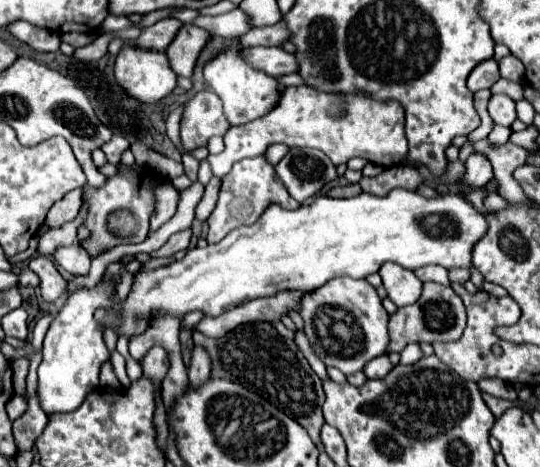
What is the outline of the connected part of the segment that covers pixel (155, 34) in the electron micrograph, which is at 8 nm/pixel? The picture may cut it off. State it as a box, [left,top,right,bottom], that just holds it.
[132,17,182,51]

